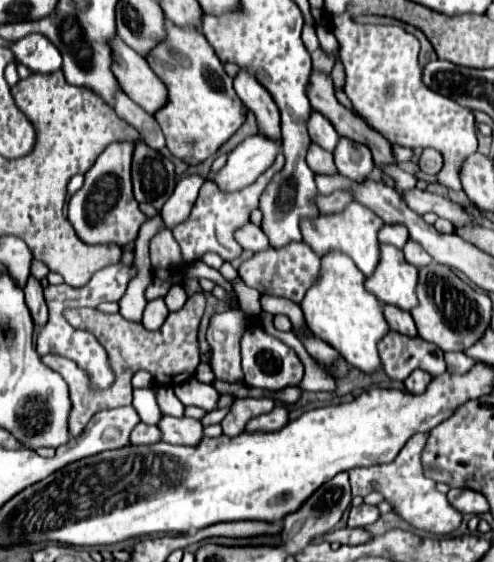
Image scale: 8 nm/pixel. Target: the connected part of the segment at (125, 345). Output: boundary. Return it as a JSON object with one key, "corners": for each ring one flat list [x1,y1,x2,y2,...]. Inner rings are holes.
{"corners":[[203,292,191,294,187,298,185,306,177,312,171,312,159,330,149,332,143,328,143,324,129,322,121,314,103,314,95,308,67,308,63,314,79,316,79,322,83,322,83,330,91,332,99,340,99,344,105,348,105,352,109,354,109,364,111,364,111,370,115,372,115,384,111,384,109,390,95,392,95,390,91,390,91,378,87,376,87,372,77,368,77,364,71,362,69,358,63,358,57,354,47,354,41,358,43,364,47,364,51,370,59,372,63,376,63,380,69,384,71,402,73,402,71,416,69,416,71,436,79,436,83,432,83,428,87,426,87,422,93,418,93,414,97,414,99,410,111,410,117,406,131,404,131,392,133,392,131,378,139,370,147,370,149,374,153,374,157,384,171,386,175,382,175,386,177,386,177,384,191,380,201,362,197,330,199,330,203,310,205,310,205,294]]}

